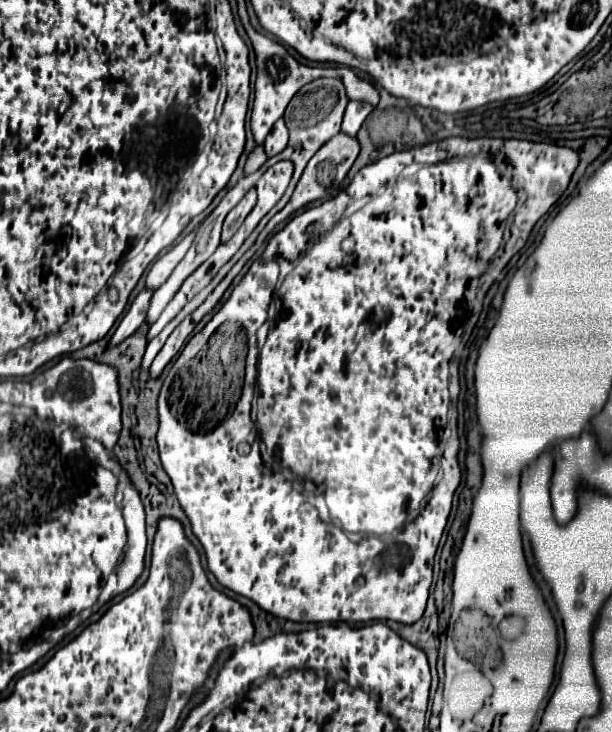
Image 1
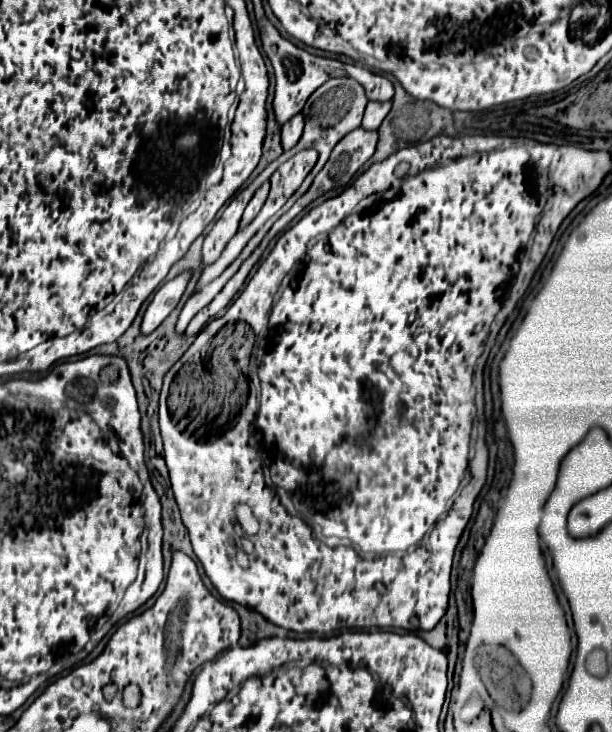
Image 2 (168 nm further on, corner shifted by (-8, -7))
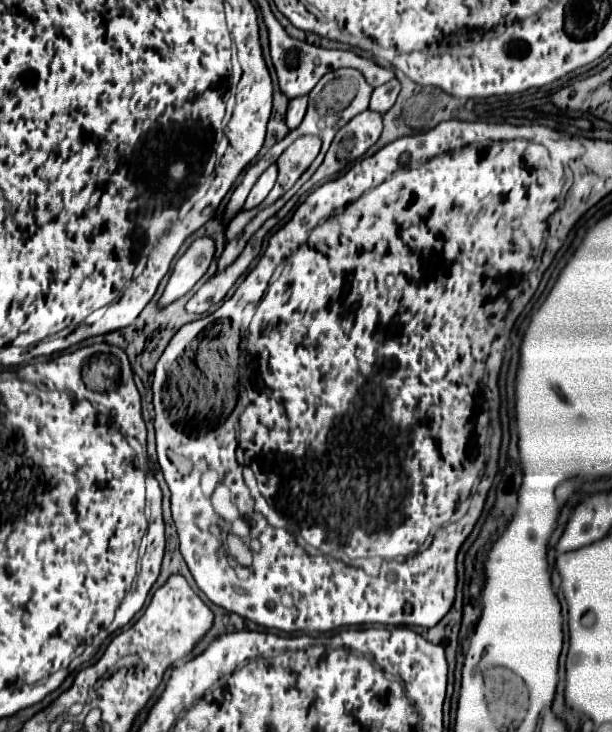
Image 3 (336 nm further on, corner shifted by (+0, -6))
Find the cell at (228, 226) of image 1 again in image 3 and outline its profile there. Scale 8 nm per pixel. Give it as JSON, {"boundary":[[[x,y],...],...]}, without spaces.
{"boundary":[[[271,165],[259,179],[257,183],[253,185],[243,209],[253,209],[259,205],[259,201],[263,201],[267,197],[267,193],[271,191],[271,187],[275,185],[275,179],[277,179],[277,165]]]}

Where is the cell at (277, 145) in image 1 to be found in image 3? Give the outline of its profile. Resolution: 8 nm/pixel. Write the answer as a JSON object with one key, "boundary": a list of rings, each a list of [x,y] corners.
{"boundary":[[[307,95],[289,101],[289,109],[287,109],[287,115],[285,115],[285,123],[287,123],[289,131],[293,131],[293,129],[299,127],[299,123],[303,121],[305,109],[307,109]]]}

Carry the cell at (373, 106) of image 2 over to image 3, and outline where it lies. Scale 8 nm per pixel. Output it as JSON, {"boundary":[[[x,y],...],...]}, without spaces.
{"boundary":[[[391,79],[383,87],[373,89],[371,101],[369,101],[369,109],[383,115],[383,113],[387,113],[393,107],[397,95],[399,95],[399,81],[397,79]]]}

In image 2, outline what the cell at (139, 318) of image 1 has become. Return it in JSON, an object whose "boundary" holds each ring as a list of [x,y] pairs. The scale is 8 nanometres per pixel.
{"boundary":[[[185,270],[177,278],[169,280],[167,284],[163,284],[157,290],[155,298],[151,300],[151,304],[149,304],[149,308],[145,310],[145,316],[143,316],[143,324],[141,324],[143,334],[151,334],[173,312],[173,308],[179,304],[181,296],[183,296],[191,276],[193,276],[193,272]]]}

